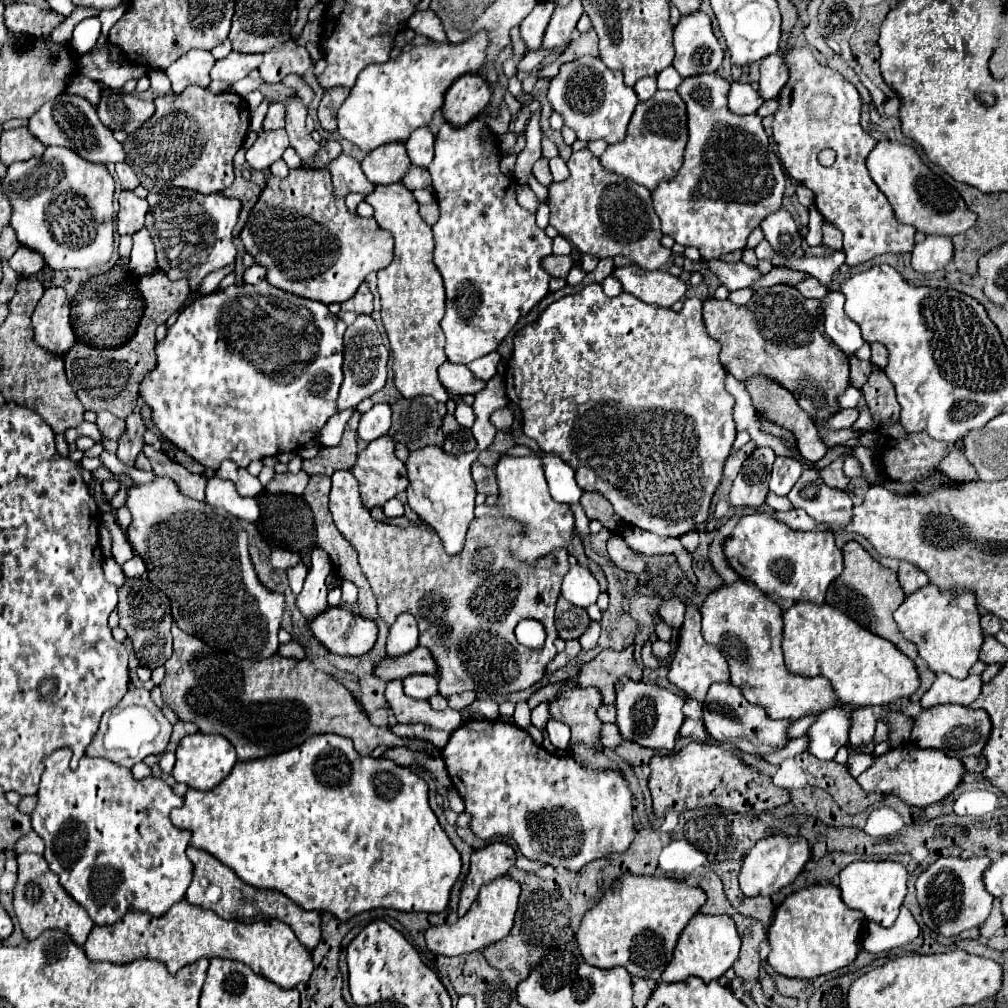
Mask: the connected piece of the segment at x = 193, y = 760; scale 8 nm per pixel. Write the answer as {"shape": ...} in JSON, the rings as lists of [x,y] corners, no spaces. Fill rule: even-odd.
{"shape":[[[190,734],[184,736],[176,748],[176,766],[172,776],[176,782],[184,782],[188,788],[208,792],[216,788],[234,768],[236,764],[236,750],[224,736],[208,736],[208,734]]]}

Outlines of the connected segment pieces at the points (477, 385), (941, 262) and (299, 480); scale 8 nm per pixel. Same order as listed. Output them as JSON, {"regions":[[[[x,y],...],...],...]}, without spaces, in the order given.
{"regions":[[[[446,362],[442,364],[442,370],[438,370],[438,374],[440,374],[442,386],[456,396],[478,394],[486,388],[486,382],[474,378],[474,374],[466,366],[460,366],[460,364]]],[[[924,236],[912,250],[912,268],[920,274],[942,270],[954,256],[952,240],[946,236]]],[[[300,470],[298,474],[274,474],[274,478],[268,482],[266,490],[272,494],[284,492],[284,494],[302,494],[304,488],[308,484],[308,474],[304,470]]]]}

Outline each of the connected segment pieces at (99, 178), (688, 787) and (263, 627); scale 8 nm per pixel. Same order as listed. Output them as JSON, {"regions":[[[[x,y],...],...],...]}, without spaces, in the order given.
{"regions":[[[[50,146],[42,158],[12,164],[4,190],[12,204],[10,226],[16,230],[18,242],[40,252],[52,270],[90,268],[110,260],[115,184],[106,166],[82,160],[68,148]]],[[[690,742],[674,754],[654,754],[650,760],[648,788],[652,794],[654,816],[664,818],[666,812],[684,812],[698,806],[720,806],[728,812],[744,816],[758,816],[760,812],[772,810],[788,802],[788,792],[774,786],[770,776],[748,768],[732,748],[710,746],[704,742]]],[[[156,478],[150,484],[138,484],[128,490],[126,506],[132,514],[132,524],[126,530],[134,552],[142,556],[152,584],[162,588],[170,598],[176,624],[200,638],[212,648],[232,652],[238,658],[264,660],[278,652],[278,630],[284,614],[284,594],[262,588],[248,556],[248,534],[238,518],[222,508],[210,508],[204,502],[192,500],[180,492],[170,478]]]]}

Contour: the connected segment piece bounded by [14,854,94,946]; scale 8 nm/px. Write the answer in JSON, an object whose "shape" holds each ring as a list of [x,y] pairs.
{"shape":[[[18,854],[18,880],[14,888],[14,910],[20,922],[20,928],[28,940],[38,938],[46,930],[66,932],[78,946],[84,946],[88,940],[94,922],[88,912],[58,884],[58,876],[48,868],[44,856],[40,854]]]}

